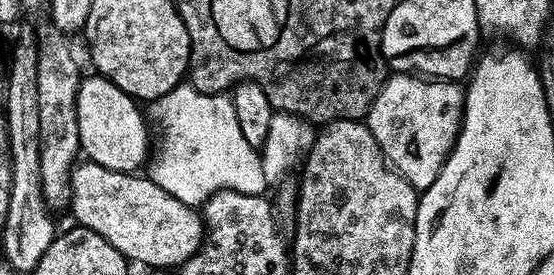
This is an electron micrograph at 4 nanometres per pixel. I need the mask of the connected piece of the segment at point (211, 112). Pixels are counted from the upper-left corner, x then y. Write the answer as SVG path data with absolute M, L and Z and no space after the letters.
M181 83L152 102L149 109L150 120L157 122L161 131L161 149L150 162L149 176L169 195L199 207L219 190L264 194L260 152L251 148L241 133L228 94L197 92L190 83Z

